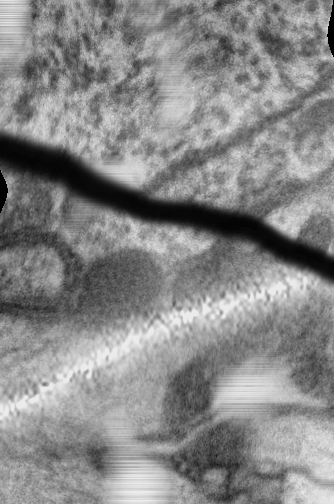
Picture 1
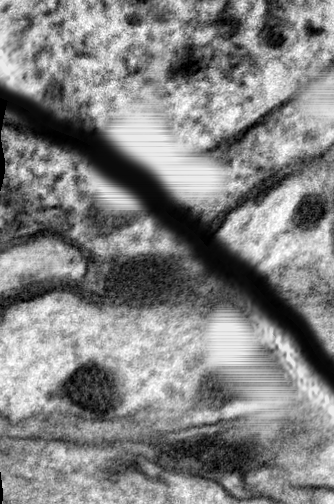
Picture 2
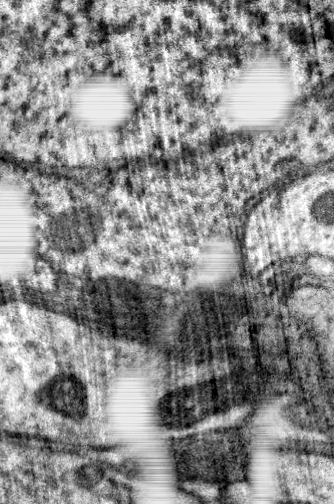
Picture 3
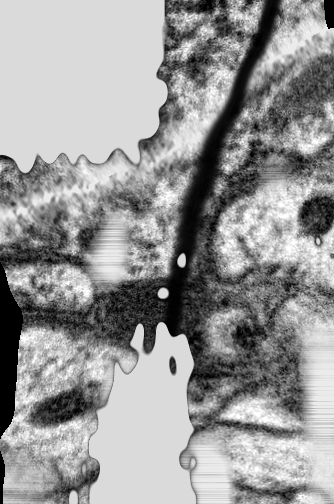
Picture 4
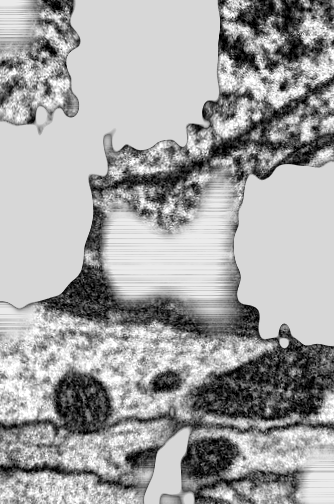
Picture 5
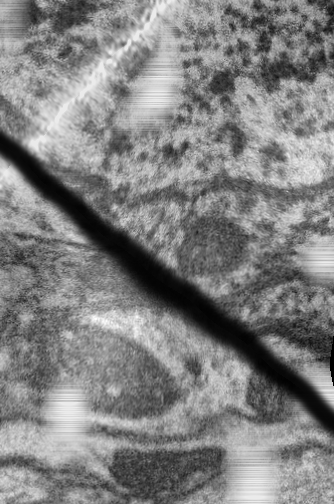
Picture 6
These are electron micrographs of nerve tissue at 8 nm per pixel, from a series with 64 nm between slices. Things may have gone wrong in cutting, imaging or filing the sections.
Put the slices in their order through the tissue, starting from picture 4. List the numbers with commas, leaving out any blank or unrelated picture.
4, 1, 3, 2, 6, 5

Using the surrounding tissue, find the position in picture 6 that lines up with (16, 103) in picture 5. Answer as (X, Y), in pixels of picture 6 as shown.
(296, 137)

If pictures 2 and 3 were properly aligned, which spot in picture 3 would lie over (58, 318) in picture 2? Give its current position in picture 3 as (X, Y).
(34, 322)

